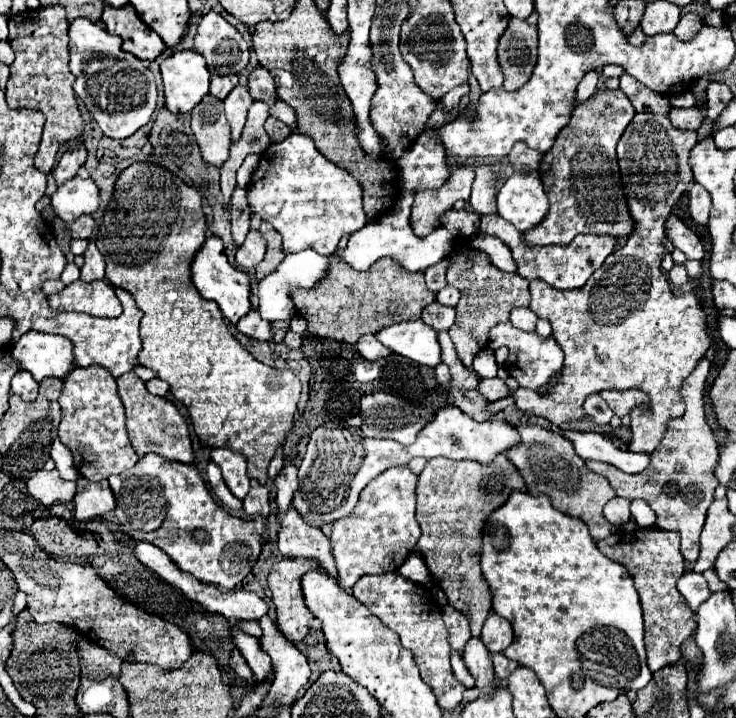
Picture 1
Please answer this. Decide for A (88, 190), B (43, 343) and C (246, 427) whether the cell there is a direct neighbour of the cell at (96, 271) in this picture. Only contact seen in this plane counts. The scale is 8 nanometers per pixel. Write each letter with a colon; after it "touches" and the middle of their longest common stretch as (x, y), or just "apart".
A: apart
B: apart
C: touches (102, 255)

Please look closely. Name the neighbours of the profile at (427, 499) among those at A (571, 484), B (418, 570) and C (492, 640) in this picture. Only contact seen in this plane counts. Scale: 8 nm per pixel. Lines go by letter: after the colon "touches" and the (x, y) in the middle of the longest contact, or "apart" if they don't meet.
A: touches (517, 470)
B: touches (427, 570)
C: touches (483, 623)

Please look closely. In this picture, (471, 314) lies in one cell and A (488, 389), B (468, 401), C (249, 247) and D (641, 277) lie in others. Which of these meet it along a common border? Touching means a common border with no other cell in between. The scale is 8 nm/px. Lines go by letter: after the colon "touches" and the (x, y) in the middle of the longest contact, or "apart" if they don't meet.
A: apart
B: touches (456, 351)
C: apart
D: touches (529, 294)

